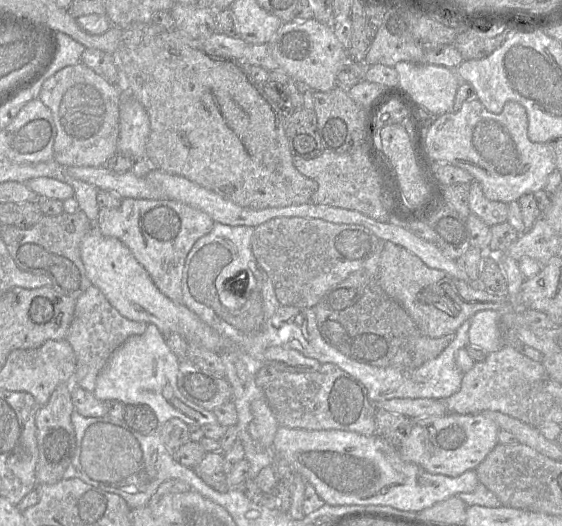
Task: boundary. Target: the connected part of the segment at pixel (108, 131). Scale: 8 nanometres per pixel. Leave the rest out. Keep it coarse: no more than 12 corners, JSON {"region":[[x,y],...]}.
{"region":[[82,62],[38,97],[53,159],[103,167],[118,152],[123,93]]}

